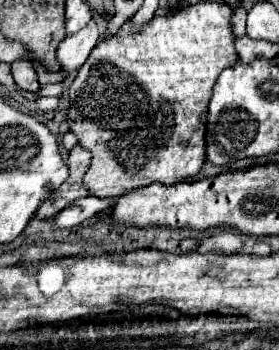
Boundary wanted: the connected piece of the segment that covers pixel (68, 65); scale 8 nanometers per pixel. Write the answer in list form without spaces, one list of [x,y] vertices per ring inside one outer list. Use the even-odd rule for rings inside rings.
[[[90,21],[82,31],[68,35],[58,45],[58,59],[62,63],[62,71],[72,75],[90,55],[90,51],[96,47],[100,37],[100,25],[96,21]]]

